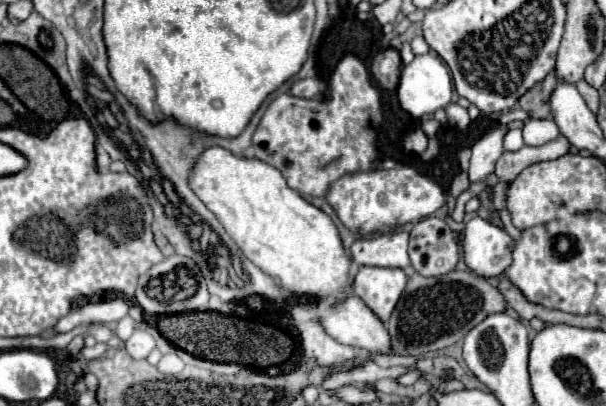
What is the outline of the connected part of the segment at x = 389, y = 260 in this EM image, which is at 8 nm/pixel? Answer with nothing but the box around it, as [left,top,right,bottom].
[352,232,408,268]

